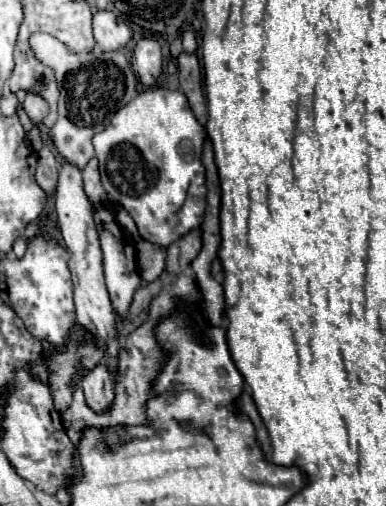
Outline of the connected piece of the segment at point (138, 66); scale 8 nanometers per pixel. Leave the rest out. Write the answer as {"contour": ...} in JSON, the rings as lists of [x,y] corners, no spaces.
{"contour":[[[141,39],[133,51],[133,69],[145,87],[153,87],[161,75],[163,53],[155,39]]]}

